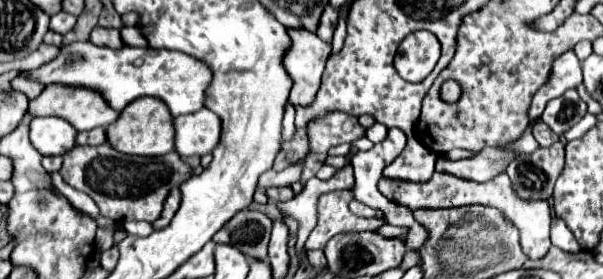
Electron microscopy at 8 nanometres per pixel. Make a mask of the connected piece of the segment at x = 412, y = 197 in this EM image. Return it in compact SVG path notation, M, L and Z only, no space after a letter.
M434 172L430 181L410 182L381 177L378 190L390 201L406 205L410 209L444 209L444 207L462 207L462 205L490 205L500 209L520 231L520 247L530 259L542 259L550 249L550 207L546 201L524 201L520 199L510 185L506 173L490 179L488 183L472 183L452 175Z

